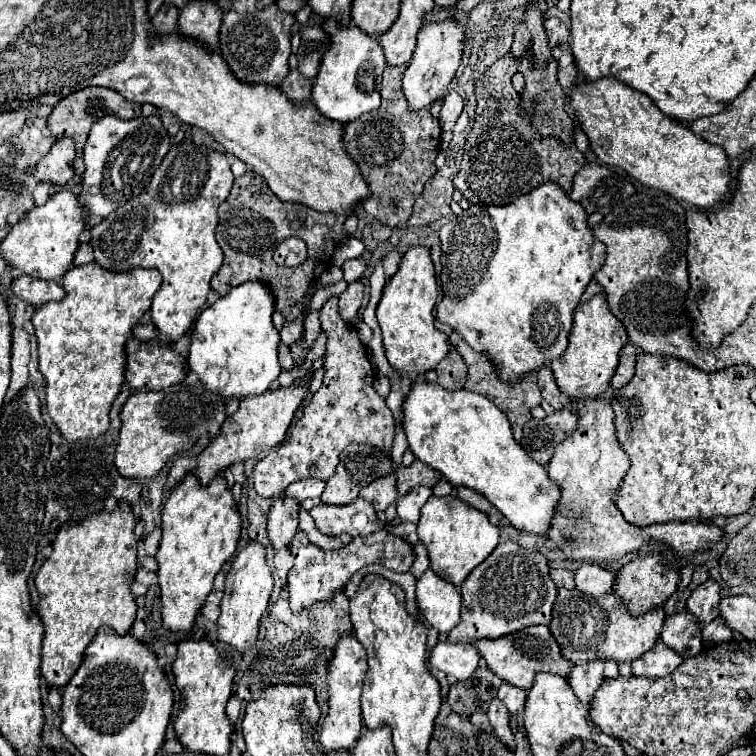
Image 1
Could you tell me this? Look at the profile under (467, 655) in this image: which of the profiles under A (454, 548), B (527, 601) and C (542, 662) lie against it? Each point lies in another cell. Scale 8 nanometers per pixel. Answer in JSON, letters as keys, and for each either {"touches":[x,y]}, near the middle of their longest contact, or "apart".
{"A":"apart","B":{"touches":[459,642]},"C":{"touches":[477,649]}}

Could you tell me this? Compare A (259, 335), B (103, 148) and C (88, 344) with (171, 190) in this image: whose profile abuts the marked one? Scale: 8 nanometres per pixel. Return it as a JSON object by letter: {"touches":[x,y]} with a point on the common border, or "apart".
{"A":{"touches":[198,314]},"B":{"touches":[146,186]},"C":{"touches":[131,270]}}

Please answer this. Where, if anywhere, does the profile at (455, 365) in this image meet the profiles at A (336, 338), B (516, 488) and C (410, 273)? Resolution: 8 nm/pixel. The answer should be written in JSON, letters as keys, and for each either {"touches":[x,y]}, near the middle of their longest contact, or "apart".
{"A":"apart","B":{"touches":[448,389]},"C":{"touches":[443,359]}}

